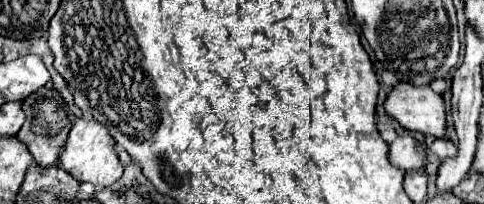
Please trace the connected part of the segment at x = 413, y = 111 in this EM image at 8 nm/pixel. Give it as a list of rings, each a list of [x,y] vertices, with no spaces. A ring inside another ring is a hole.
[[[399,81],[387,95],[385,103],[385,113],[395,119],[403,129],[409,131],[419,131],[425,133],[425,143],[427,147],[437,153],[439,159],[445,157],[455,157],[457,147],[449,141],[449,139],[437,139],[437,137],[445,137],[445,129],[447,129],[447,121],[445,121],[445,105],[443,105],[443,97],[437,95],[429,85],[411,85],[407,81]],[[435,135],[435,137],[433,137]]]

